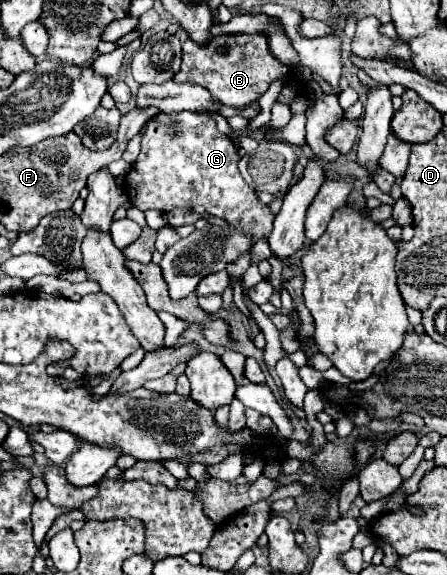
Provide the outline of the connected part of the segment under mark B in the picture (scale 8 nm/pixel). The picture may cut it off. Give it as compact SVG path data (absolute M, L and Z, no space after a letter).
M233 33L211 37L209 43L197 45L187 39L183 43L183 63L179 73L173 77L175 83L195 83L211 91L215 99L233 109L245 109L249 103L259 101L259 97L269 89L273 81L281 81L287 87L297 87L297 95L309 99L309 85L299 77L297 69L281 63L269 51L269 39L265 33Z

